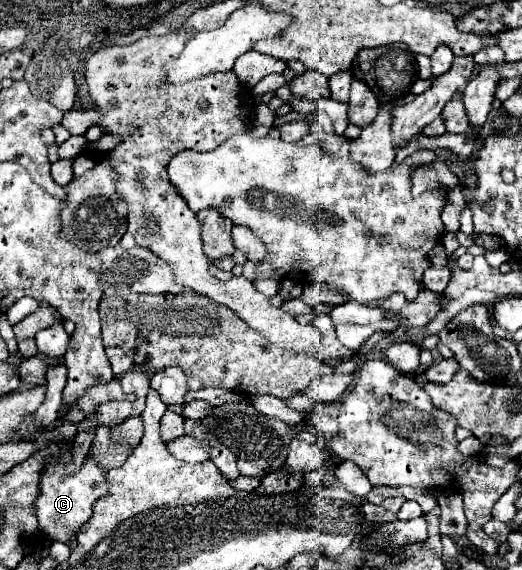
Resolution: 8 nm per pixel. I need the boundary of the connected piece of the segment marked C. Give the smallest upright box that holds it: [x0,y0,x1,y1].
[36,445,108,543]

